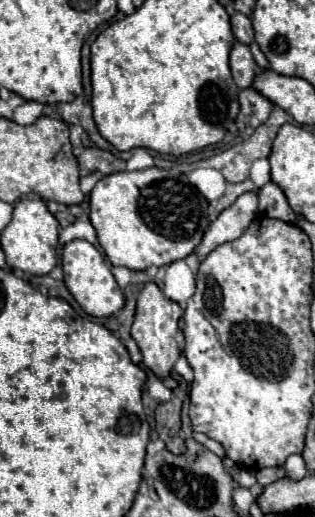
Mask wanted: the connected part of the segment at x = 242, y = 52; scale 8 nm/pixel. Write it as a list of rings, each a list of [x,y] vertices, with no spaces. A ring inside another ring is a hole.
[[[233,41],[231,55],[229,55],[229,65],[231,65],[233,79],[241,89],[245,89],[253,83],[253,77],[257,73],[257,63],[255,63],[247,45],[243,45],[239,41]]]

